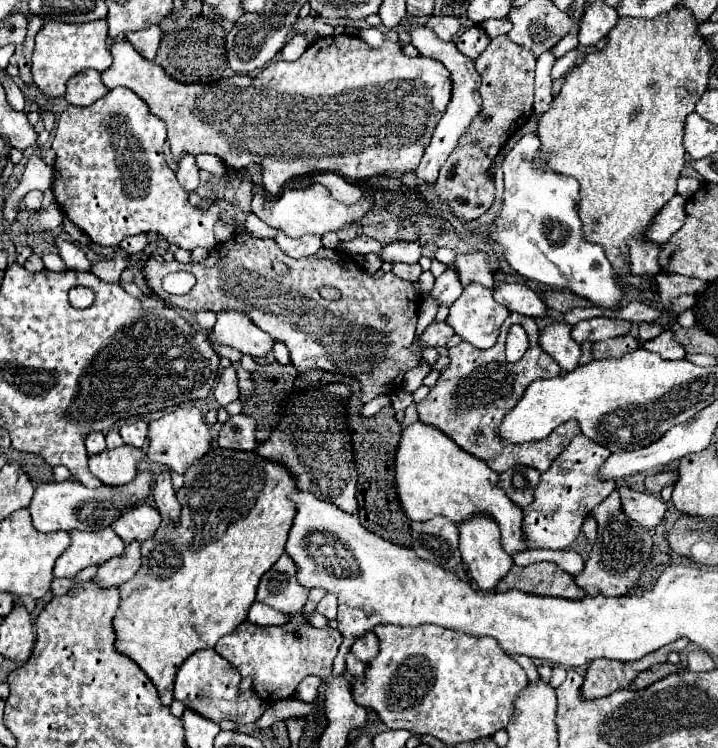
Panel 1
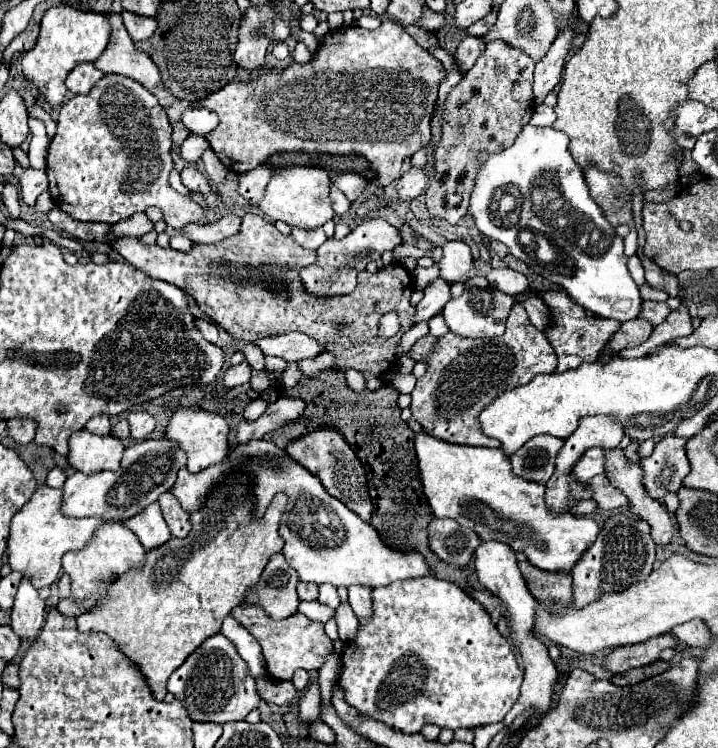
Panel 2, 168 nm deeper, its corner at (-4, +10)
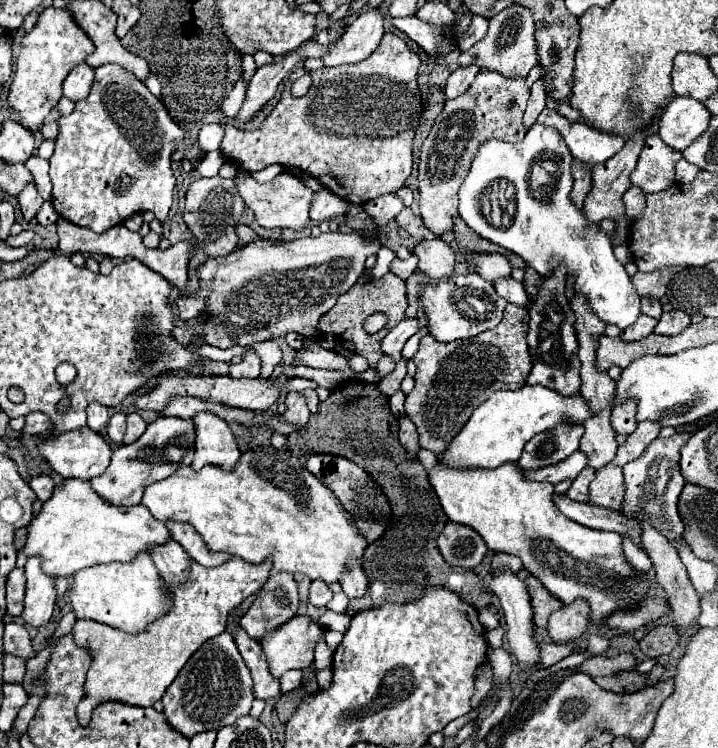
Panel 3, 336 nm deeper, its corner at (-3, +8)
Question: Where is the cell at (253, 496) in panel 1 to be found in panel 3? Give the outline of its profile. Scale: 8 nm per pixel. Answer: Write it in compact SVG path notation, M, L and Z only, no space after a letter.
M230 558L222 566L204 568L190 560L190 576L178 586L168 586L172 594L172 608L158 620L146 626L140 634L128 634L118 628L110 628L102 622L76 620L72 636L76 644L86 646L92 656L92 668L84 684L84 698L78 704L78 722L88 724L94 706L104 700L118 700L132 706L156 704L166 688L174 682L176 674L188 662L188 658L210 638L226 630L226 618L232 608L242 604L250 594L258 592L272 570L270 560L262 564L248 564L242 558Z

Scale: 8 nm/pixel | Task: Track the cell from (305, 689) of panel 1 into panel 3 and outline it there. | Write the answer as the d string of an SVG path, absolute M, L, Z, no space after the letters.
M290 670L280 678L282 684L282 692L292 692L294 688L298 688L302 684L302 670Z

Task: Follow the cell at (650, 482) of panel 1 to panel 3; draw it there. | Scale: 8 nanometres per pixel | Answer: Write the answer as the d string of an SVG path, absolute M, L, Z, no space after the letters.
M676 432L668 438L656 438L646 452L624 466L624 478L626 478L626 496L622 502L622 512L630 518L642 518L648 524L654 524L654 528L662 530L666 538L674 538L682 534L682 520L678 516L678 496L686 484L682 472L680 472L680 448L690 438L688 432Z

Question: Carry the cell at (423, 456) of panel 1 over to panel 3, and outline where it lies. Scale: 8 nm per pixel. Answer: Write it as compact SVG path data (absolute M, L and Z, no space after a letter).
M436 460L434 468L428 470L428 478L448 520L474 528L492 552L506 552L518 556L524 568L530 574L534 574L546 586L546 590L550 590L564 604L570 604L576 598L588 600L592 608L590 620L596 626L602 624L604 616L612 614L618 608L630 608L630 604L636 606L646 596L648 592L646 576L638 576L622 556L622 536L614 532L592 530L562 516L562 512L558 512L552 500L554 486L546 482L526 480L518 464L506 462L494 470L486 470L486 468L452 468Z

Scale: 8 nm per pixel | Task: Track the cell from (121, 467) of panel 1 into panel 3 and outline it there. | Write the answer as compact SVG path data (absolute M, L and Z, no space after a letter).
M88 426L64 432L56 438L46 438L40 444L40 454L50 462L54 472L58 472L64 478L80 478L80 480L90 480L94 476L100 476L108 468L112 452L114 448L110 446L110 442L102 434L90 430Z

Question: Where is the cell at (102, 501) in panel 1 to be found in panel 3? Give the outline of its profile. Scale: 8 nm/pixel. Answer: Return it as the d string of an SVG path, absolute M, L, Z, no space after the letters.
M158 418L152 424L148 424L146 432L132 444L116 448L108 470L92 478L90 484L102 500L108 504L118 504L118 506L136 506L142 500L142 492L146 490L148 484L154 484L158 480L164 480L176 472L180 466L190 466L194 456L194 424L192 420L182 420L182 418Z

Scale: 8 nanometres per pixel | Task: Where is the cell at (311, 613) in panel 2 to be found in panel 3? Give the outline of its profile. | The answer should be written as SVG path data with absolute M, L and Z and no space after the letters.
M326 610L320 618L318 618L318 626L328 628L328 630L338 630L338 632L346 632L350 626L350 616L348 614L336 614Z

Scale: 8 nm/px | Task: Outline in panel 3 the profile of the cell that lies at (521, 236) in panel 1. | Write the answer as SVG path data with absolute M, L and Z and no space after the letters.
M534 124L522 142L510 144L488 140L480 146L458 192L458 214L478 236L506 248L508 252L518 254L540 276L548 278L556 268L566 268L566 276L574 280L574 294L582 294L588 300L590 310L598 314L600 320L606 324L616 324L618 328L628 328L640 316L640 296L634 292L632 280L624 266L612 254L610 234L604 232L598 224L590 222L584 210L572 202L572 184L572 154L566 148L564 138L554 128Z

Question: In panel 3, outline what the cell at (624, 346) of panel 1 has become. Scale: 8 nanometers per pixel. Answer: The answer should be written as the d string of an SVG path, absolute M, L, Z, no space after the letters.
M640 316L632 326L628 326L626 330L622 330L620 338L626 340L626 342L634 342L634 340L640 340L648 334L654 332L654 326L656 326L656 320L650 318L650 316Z

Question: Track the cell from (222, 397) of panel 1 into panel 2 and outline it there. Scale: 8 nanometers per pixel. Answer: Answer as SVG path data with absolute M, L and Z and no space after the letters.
M241 362L239 366L229 366L225 370L225 376L223 376L223 384L227 388L235 388L235 386L241 386L241 384L247 384L251 378L251 366L247 362Z

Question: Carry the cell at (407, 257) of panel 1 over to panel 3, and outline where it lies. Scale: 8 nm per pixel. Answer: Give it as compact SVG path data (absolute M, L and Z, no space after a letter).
M364 230L350 234L326 232L318 238L306 236L294 242L258 238L230 256L210 258L202 264L198 268L200 290L190 298L176 298L178 316L184 320L200 314L206 316L202 336L208 344L218 348L248 346L286 332L298 332L304 342L314 342L320 316L336 304L338 296L356 284L366 270L366 258L378 254L384 246L382 238L382 232L368 236Z

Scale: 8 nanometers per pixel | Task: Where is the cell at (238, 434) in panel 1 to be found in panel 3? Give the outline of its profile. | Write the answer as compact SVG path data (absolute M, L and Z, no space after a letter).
M290 392L286 396L286 412L282 414L282 420L294 426L304 426L308 422L308 416L310 412L306 406L306 398L300 392Z

